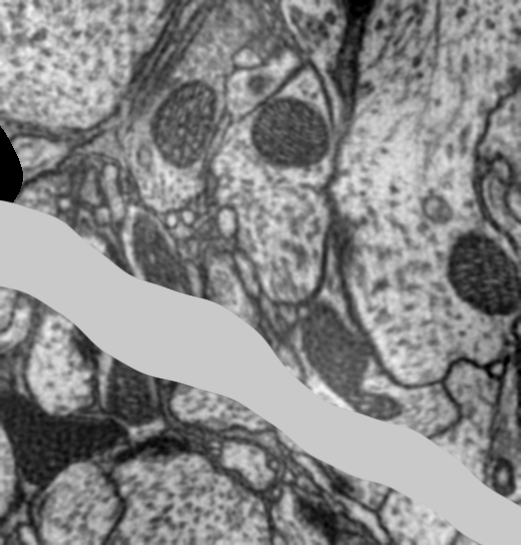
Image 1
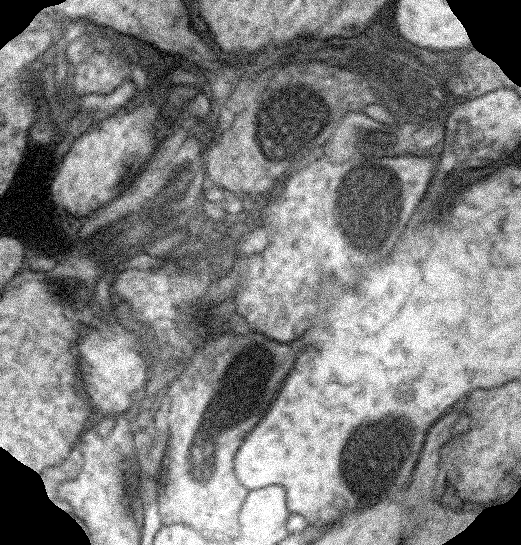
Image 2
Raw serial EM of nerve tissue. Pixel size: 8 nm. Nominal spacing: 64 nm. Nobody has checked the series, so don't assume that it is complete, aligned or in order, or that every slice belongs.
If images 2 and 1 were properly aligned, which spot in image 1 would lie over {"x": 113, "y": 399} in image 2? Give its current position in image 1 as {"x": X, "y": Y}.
{"x": 264, "y": 477}

